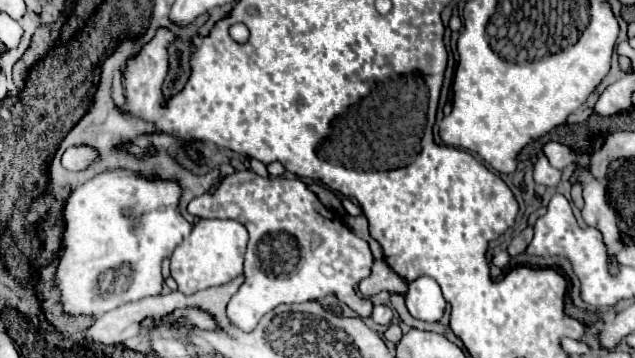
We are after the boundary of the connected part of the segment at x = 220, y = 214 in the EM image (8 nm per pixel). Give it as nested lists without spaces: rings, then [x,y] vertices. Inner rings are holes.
[[[236,171],[222,177],[214,193],[204,193],[190,201],[188,213],[200,219],[234,219],[250,233],[244,283],[226,307],[232,325],[244,333],[254,331],[258,321],[278,305],[318,301],[326,295],[336,295],[338,301],[346,303],[362,319],[372,315],[374,303],[356,295],[356,285],[370,275],[372,267],[368,243],[352,235],[300,179],[260,177],[254,171]],[[278,235],[290,235],[294,243],[266,243],[266,239],[278,239]]]

